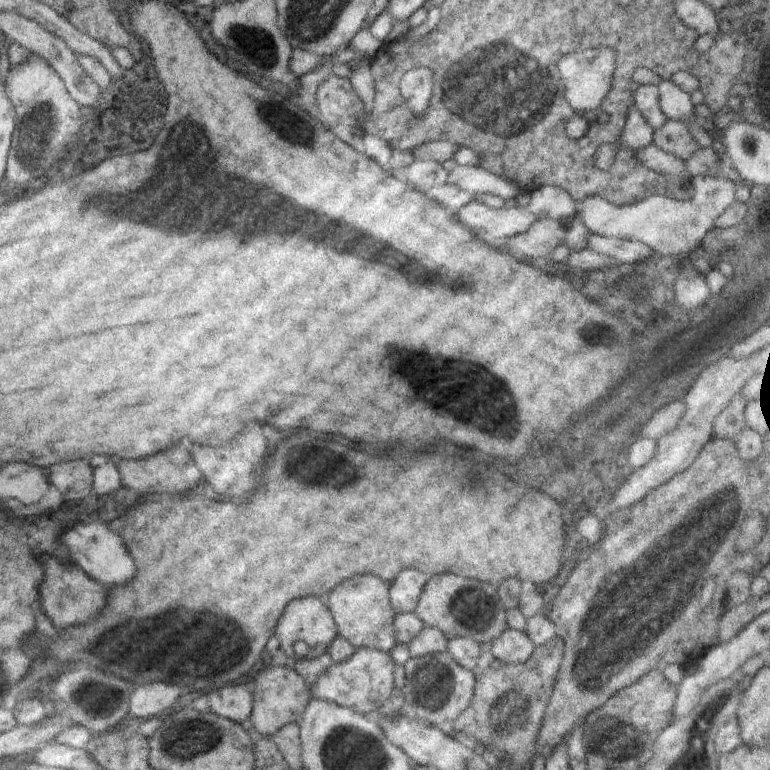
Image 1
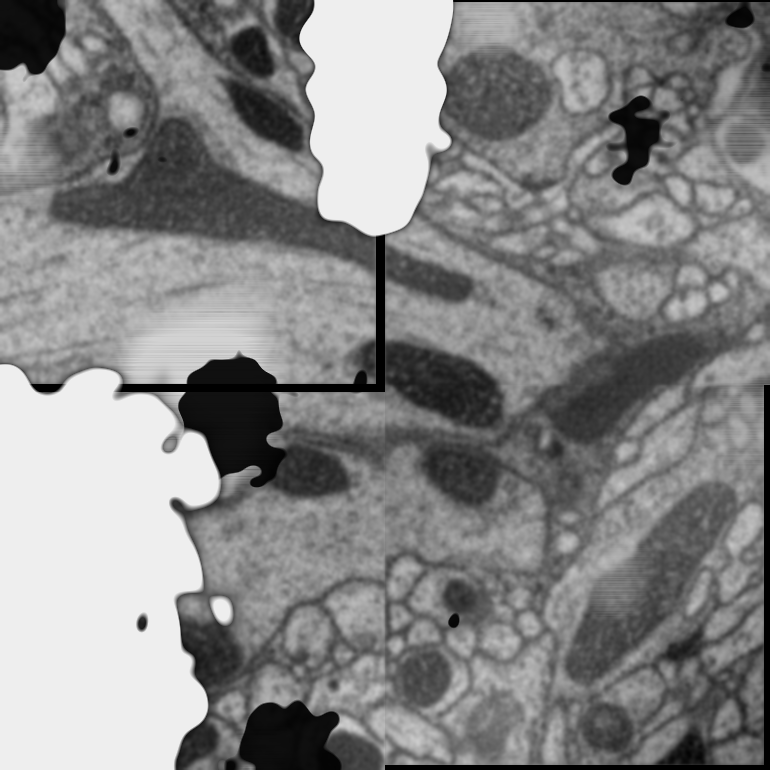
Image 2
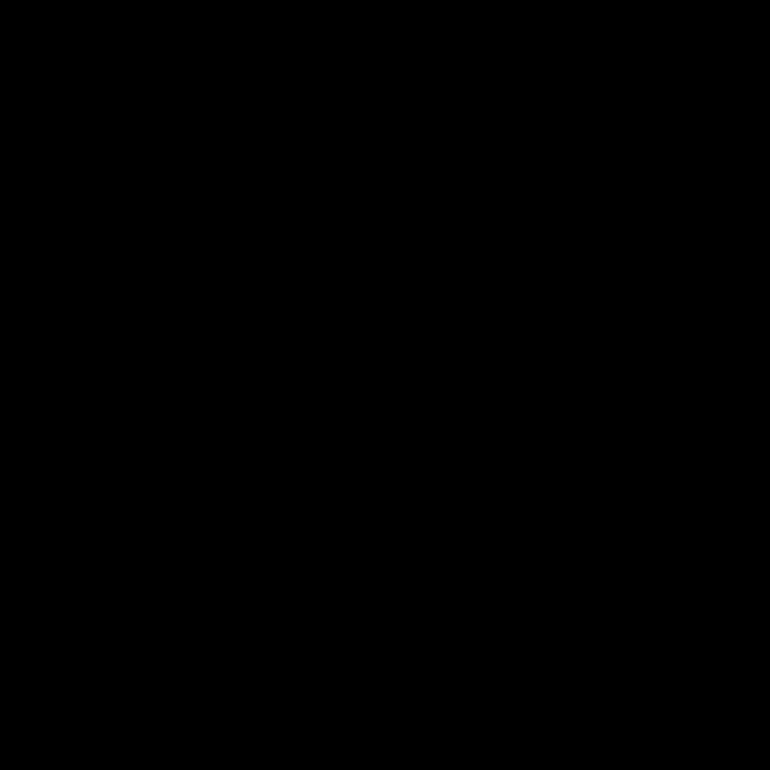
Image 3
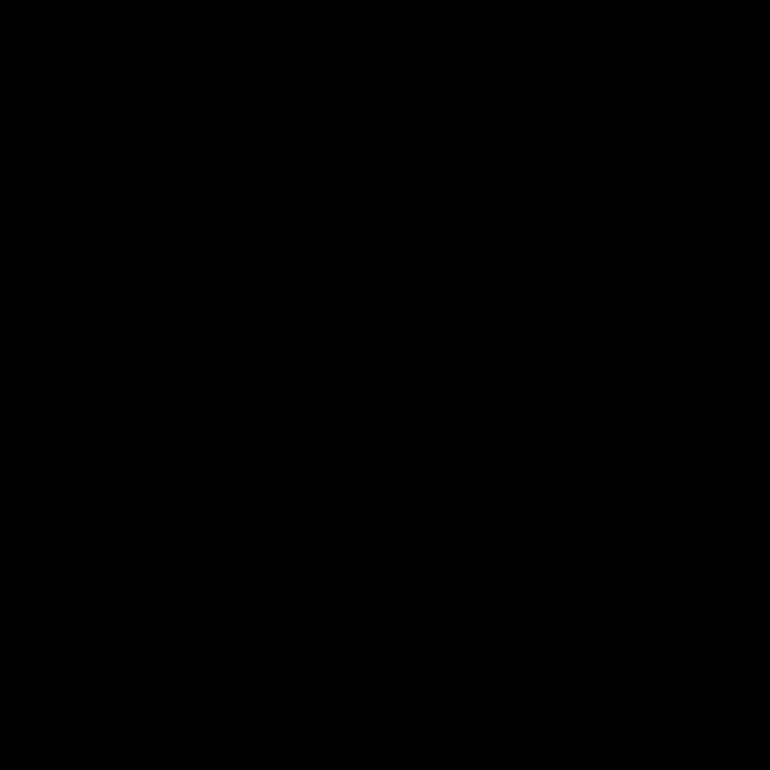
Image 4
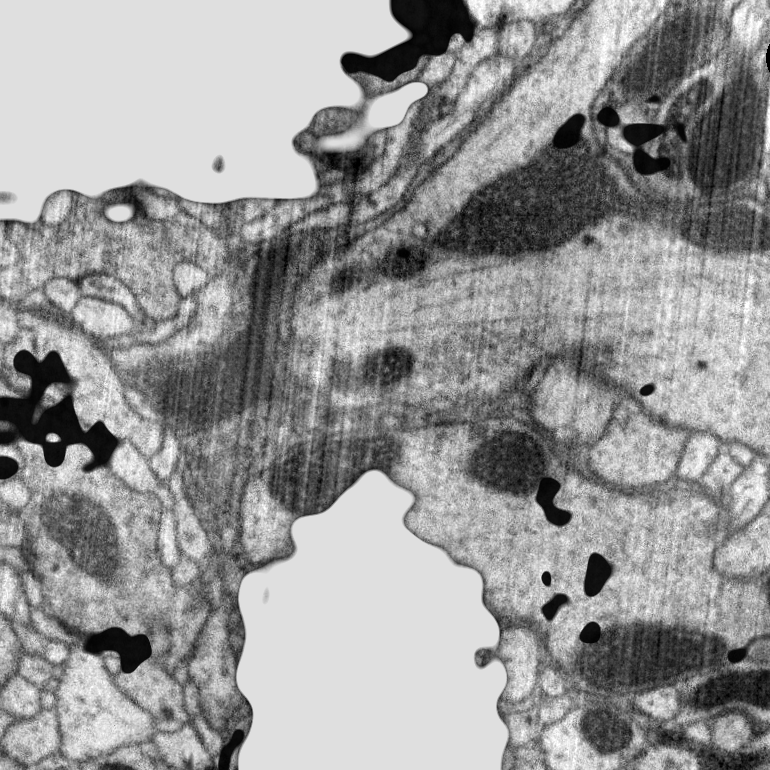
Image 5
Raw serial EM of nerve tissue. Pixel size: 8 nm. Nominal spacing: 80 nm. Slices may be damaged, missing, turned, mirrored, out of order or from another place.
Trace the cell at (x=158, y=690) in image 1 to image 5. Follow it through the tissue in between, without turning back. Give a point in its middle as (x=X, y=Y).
(x=661, y=703)

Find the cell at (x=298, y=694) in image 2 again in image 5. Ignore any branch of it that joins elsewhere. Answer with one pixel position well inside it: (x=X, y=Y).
(x=511, y=666)

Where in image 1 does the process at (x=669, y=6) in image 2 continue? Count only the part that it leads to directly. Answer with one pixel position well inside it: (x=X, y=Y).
(x=692, y=12)

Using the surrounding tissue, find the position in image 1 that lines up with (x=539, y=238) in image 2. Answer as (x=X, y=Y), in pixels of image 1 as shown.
(x=540, y=236)

